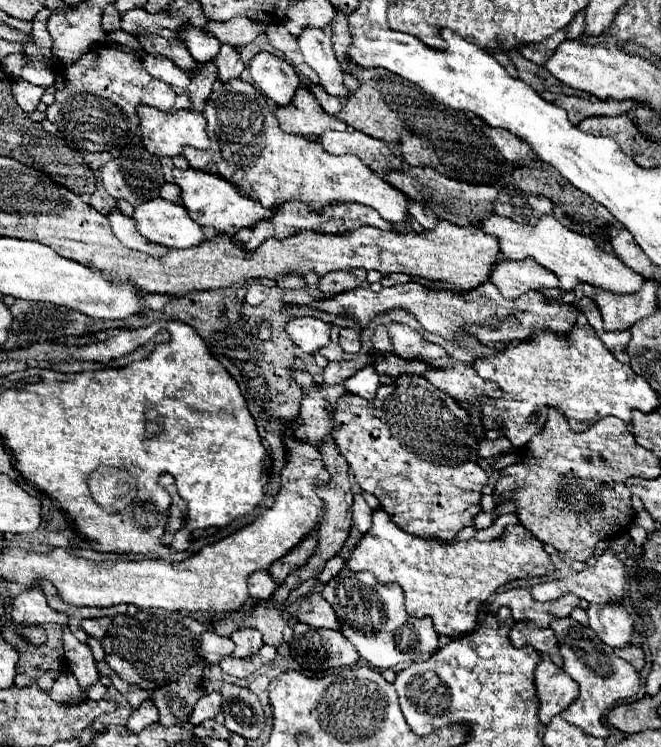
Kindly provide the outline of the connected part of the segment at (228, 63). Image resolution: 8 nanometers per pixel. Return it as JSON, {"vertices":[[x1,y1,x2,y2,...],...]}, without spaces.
{"vertices":[[223,45,219,53,221,53,219,59,215,59,217,79,219,79,219,81,231,81,231,79,241,77,245,65,243,65,237,49,231,47,231,45]]}

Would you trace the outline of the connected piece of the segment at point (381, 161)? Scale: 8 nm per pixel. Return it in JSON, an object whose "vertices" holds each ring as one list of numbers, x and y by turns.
{"vertices":[[347,129,343,133,339,131,325,131,323,135,317,137,321,147,327,153,333,155,343,155,343,153,353,153,357,155,371,171,377,175,385,175,391,169,399,169,403,161,391,153,389,143,381,143,379,139,371,139,369,135,357,131,357,129]]}

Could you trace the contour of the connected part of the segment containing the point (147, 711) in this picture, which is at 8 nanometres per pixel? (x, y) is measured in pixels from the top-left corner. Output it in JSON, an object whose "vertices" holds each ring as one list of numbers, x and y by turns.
{"vertices":[[145,701,139,705,139,709,135,709,135,713,129,717,127,721,127,729,129,731,143,731,147,725,159,721,159,711,151,701]]}

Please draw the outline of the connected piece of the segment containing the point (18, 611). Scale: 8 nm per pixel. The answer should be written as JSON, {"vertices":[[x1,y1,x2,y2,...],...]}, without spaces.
{"vertices":[[27,589,13,599,13,619,21,625,67,625,67,615,59,615,57,611,53,611,43,599,43,593,37,589]]}

